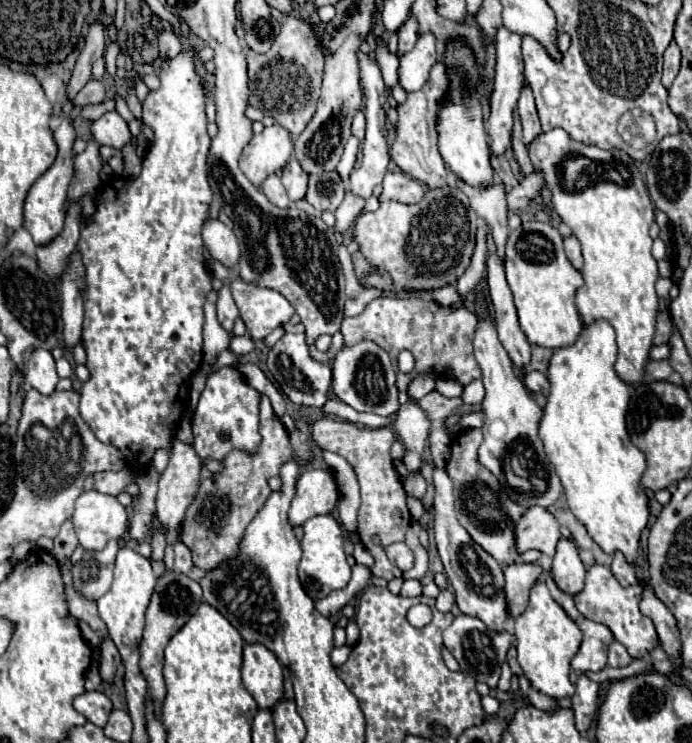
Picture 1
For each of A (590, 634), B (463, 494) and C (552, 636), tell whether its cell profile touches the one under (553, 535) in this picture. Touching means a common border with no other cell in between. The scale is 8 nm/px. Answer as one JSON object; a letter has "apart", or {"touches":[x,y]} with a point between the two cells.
{"A":"apart","B":{"touches":[513,532]},"C":"apart"}

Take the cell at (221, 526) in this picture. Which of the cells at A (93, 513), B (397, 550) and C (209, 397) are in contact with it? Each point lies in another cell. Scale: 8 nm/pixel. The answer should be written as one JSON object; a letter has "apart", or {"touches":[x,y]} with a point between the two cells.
{"A":"apart","B":"apart","C":{"touches":[259,433]}}

